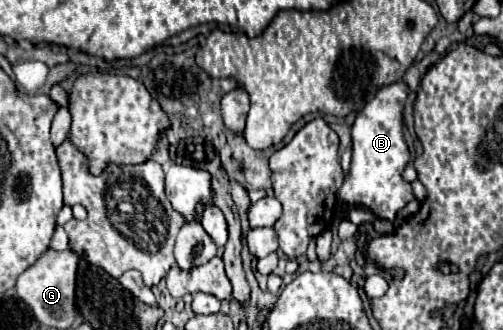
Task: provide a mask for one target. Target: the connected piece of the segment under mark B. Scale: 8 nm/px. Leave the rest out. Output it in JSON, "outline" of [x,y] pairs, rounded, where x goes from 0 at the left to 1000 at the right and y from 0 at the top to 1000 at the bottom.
{"outline":[[[803,242],[763,261],[708,345],[708,364],[696,388],[696,412],[700,412],[696,533],[684,545],[672,582],[680,612],[716,618],[732,630],[748,661],[763,661],[775,673],[783,673],[787,648],[803,636],[811,612],[823,606],[819,564],[799,533],[799,521],[815,497],[815,455],[799,400],[811,279],[815,273]]]}

